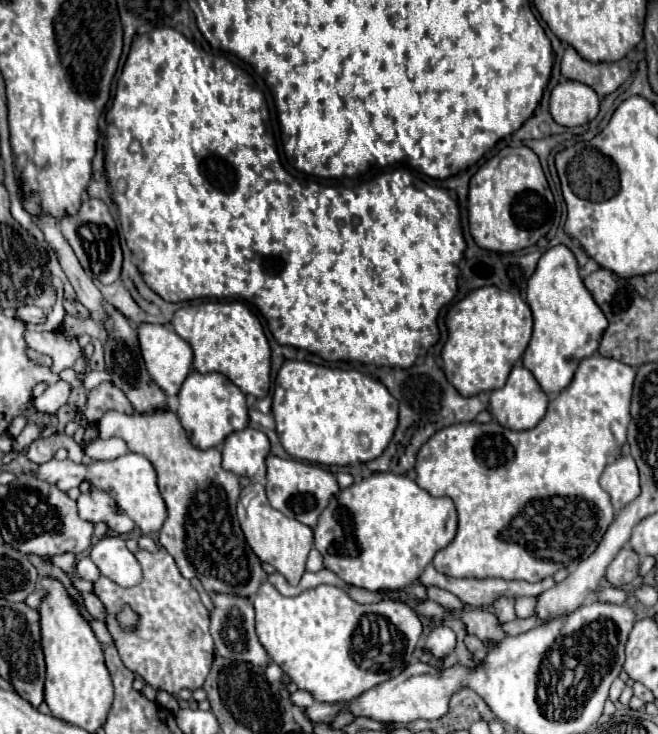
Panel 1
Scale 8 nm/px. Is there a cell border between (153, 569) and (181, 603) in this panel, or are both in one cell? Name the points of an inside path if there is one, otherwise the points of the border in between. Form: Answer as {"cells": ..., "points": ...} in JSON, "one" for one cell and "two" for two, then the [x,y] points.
{"cells":"one","points":[[167,587]]}

